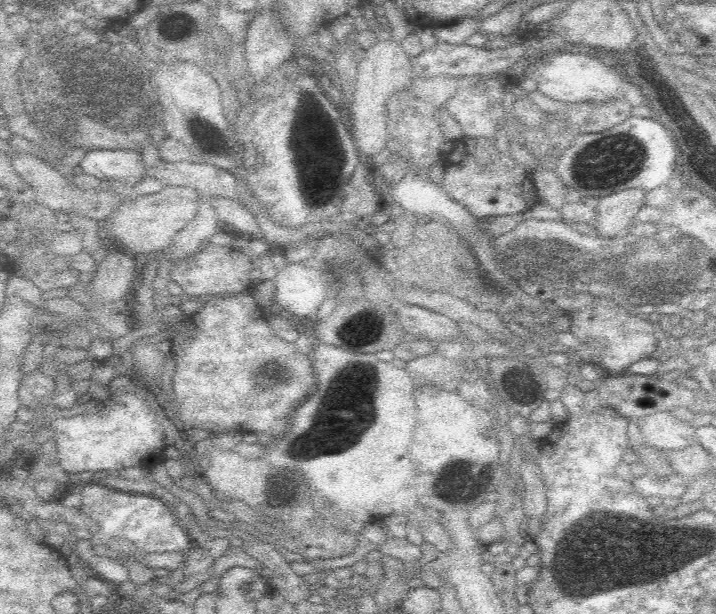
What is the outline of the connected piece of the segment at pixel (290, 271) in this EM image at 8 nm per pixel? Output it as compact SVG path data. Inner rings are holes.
M290 264L276 276L276 304L296 316L318 310L326 298L326 284L316 270Z

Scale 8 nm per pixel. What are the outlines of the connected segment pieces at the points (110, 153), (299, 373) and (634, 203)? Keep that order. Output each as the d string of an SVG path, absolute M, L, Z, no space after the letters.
M90 150L80 162L86 174L136 184L146 176L140 152L136 150Z
M250 293L214 295L174 330L170 350L173 361L169 367L172 370L172 364L176 364L176 372L172 374L173 386L156 402L163 414L182 420L177 423L185 435L191 430L202 429L211 433L234 430L240 434L262 432L263 435L282 437L286 430L290 430L294 410L318 390L309 349L302 344L294 346L280 340L260 312L260 306Z
M624 190L610 194L600 200L592 226L602 236L616 236L616 232L630 226L630 220L636 216L642 204L644 194L640 194L640 190Z

